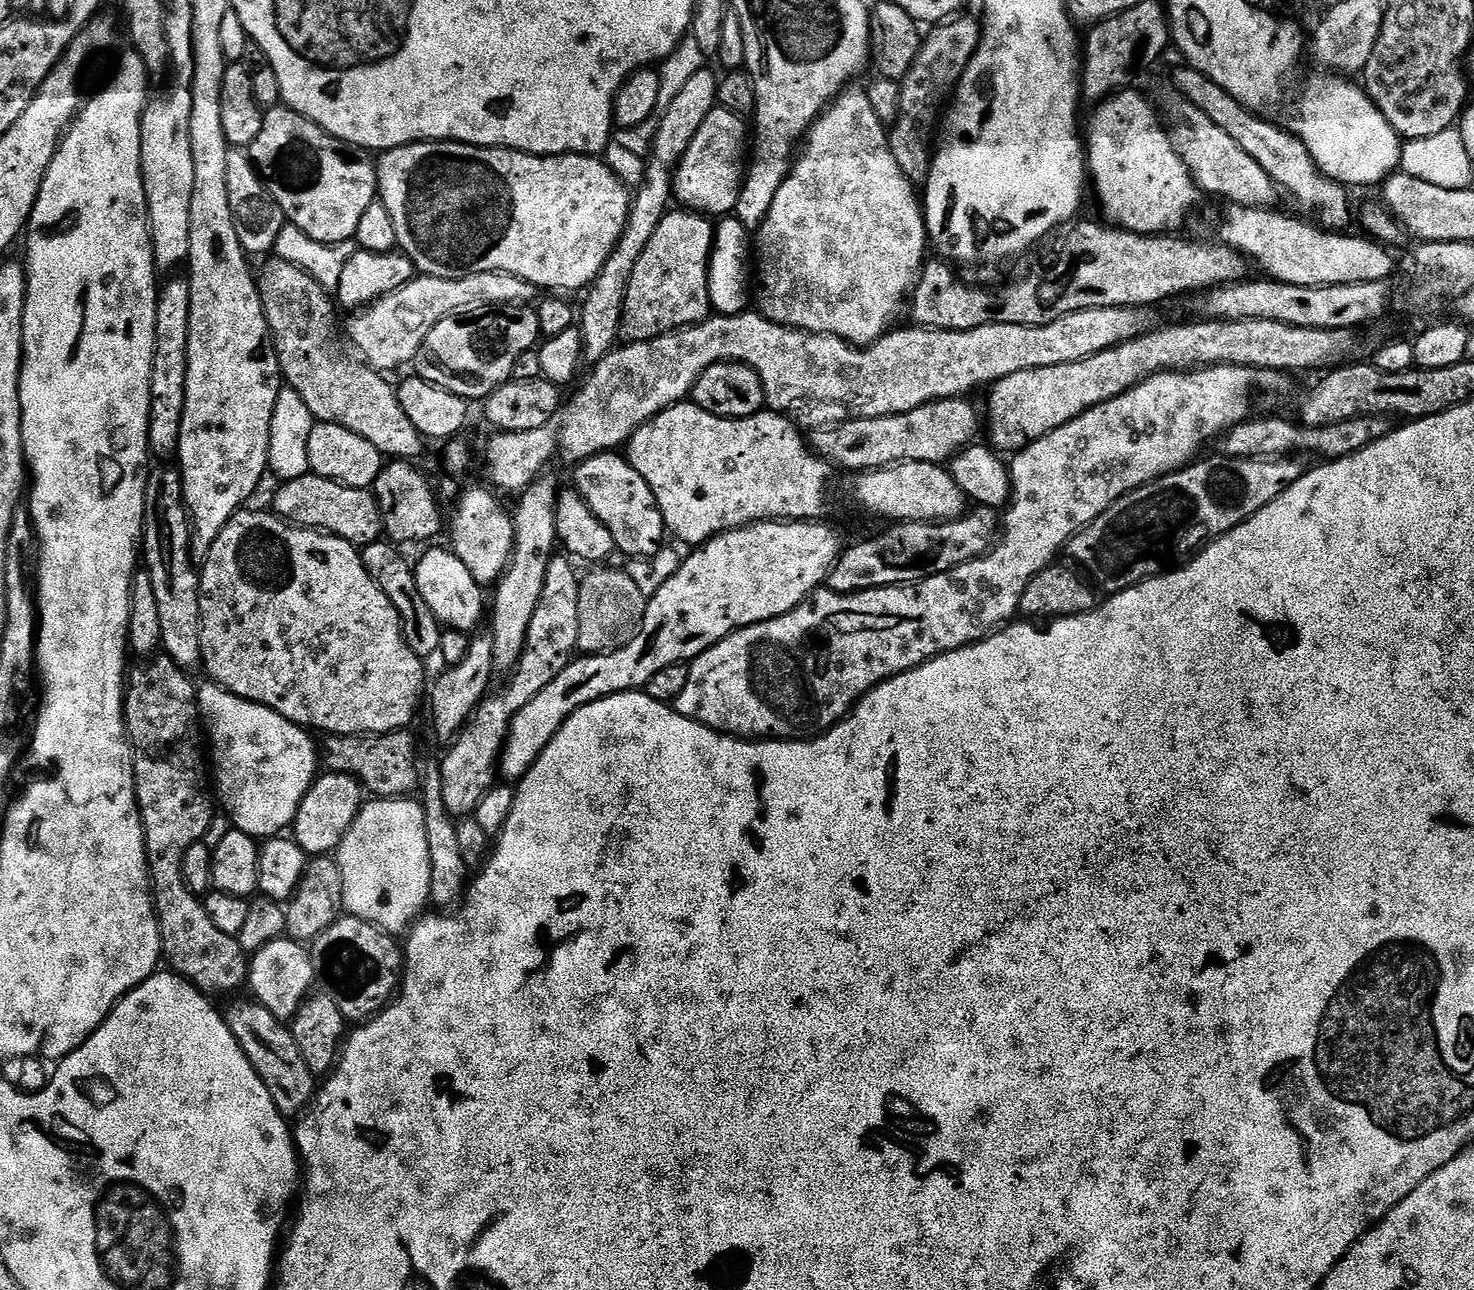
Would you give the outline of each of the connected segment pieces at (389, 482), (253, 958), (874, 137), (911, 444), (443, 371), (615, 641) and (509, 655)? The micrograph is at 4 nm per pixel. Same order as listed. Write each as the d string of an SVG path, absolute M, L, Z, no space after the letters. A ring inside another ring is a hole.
M393 459L381 468L374 485L374 495L380 507L387 539L397 546L432 540L446 524L445 517L444 520L440 517L440 504L432 493L431 482L416 466L406 460Z
M281 938L270 942L270 946L262 946L262 950L251 953L248 962L247 987L252 988L251 995L255 1003L266 1006L266 1010L270 1010L274 1018L285 1022L293 1020L296 1017L296 1011L303 1006L315 984L316 971L312 953L296 940Z
M852 86L841 92L840 95L836 97L834 103L825 108L824 111L820 113L816 123L809 128L807 137L802 144L802 152L804 148L804 157L802 157L801 160L799 157L799 159L793 163L792 169L788 172L788 177L786 177L782 182L782 186L778 188L778 194L774 194L774 202L766 214L766 218L762 223L760 223L760 227L755 233L754 252L755 255L756 252L760 255L760 285L758 285L757 288L755 285L754 288L754 304L760 315L766 317L767 320L772 320L776 324L784 324L787 328L799 328L805 332L824 332L828 336L837 336L838 338L842 338L848 344L867 346L873 344L875 340L878 340L881 336L885 335L885 333L887 333L889 329L897 323L895 320L899 318L900 311L902 311L903 308L905 311L906 297L909 295L910 290L916 287L916 281L919 280L921 272L924 271L926 263L926 255L924 256L924 251L929 251L930 241L928 239L928 228L924 225L924 209L921 201L918 199L917 189L914 187L912 181L906 178L906 174L902 174L902 166L898 166L898 158L894 158L890 143L889 129L886 127L884 121L880 119L879 112L876 112L868 101L867 91L865 91L863 87L861 87L861 89L856 87L857 86Z
M957 398L954 400L935 400L929 404L918 406L906 414L894 414L882 418L866 418L865 420L848 420L845 424L822 428L813 431L810 436L810 444L816 455L833 465L841 464L844 468L852 468L853 473L871 470L873 468L885 468L891 464L902 462L930 462L943 465L951 461L952 457L962 448L968 447L982 432L982 412L971 404L971 399Z
M508 306L500 310L474 312L470 316L447 316L426 334L420 353L414 361L415 375L439 388L445 388L455 396L463 396L469 402L482 402L494 390L512 379L514 362L521 354L533 351L541 339L540 323L536 308L532 306Z
M665 546L658 554L633 559L632 576L627 576L626 571L619 568L600 566L597 572L583 577L578 594L579 651L584 654L616 652L633 640L644 626L649 598L662 590L670 578L674 578L681 563L681 553L676 553L671 546Z
M541 474L536 481L519 493L520 500L512 512L514 526L514 550L504 575L495 585L496 601L490 604L490 635L494 642L494 666L496 672L511 673L524 653L526 634L534 610L538 610L542 590L546 586L546 574L553 556L558 552L556 539L556 480L549 474Z

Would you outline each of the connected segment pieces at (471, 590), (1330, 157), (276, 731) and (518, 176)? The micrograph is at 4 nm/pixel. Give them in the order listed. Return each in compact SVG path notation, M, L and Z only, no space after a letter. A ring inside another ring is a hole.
M447 547L432 548L420 561L415 561L418 591L426 606L434 614L434 618L445 629L472 634L481 627L480 619L486 616L485 589L474 578L470 578L470 570L462 566L462 562Z
M1331 77L1332 80L1312 80L1300 96L1300 105L1296 108L1296 117L1290 123L1291 131L1310 150L1310 158L1330 179L1345 186L1352 184L1383 185L1384 181L1400 168L1402 141L1400 135L1382 118L1378 106L1359 83L1351 84L1351 79Z
M201 683L196 701L200 703L200 719L206 729L207 743L208 740L212 743L210 772L214 777L214 792L218 797L219 807L221 804L222 807L228 808L234 827L257 838L276 838L283 833L280 832L283 828L284 831L291 829L292 819L298 814L298 806L316 781L318 769L322 764L318 744L308 737L311 735L305 729L282 718L282 714L264 704L238 698L219 684Z
M426 140L422 144L407 144L406 146L398 146L397 148L389 148L383 153L384 157L379 157L376 166L376 186L378 189L378 200L386 206L390 218L394 218L394 234L396 235L396 243L399 251L410 258L410 262L416 268L417 273L421 276L433 276L434 278L450 278L457 280L458 278L466 278L470 274L486 274L487 272L509 272L518 278L522 278L526 282L536 285L537 289L544 288L565 288L568 292L576 292L587 289L598 278L598 274L602 270L602 266L610 258L610 254L616 249L616 243L622 238L624 228L628 225L628 215L632 209L633 197L630 195L629 189L623 180L620 180L615 173L611 171L603 159L594 156L577 156L569 154L567 156L531 156L529 152L515 152L513 148L483 148L482 146L474 146L473 144L463 144L457 140Z

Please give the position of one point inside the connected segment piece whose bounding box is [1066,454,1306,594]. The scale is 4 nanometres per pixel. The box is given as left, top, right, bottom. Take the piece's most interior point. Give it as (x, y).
(1157, 527)

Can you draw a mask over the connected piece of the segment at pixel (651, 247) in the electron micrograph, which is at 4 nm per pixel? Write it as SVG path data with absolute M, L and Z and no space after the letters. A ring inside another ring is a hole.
M691 210L664 213L658 230L650 234L642 258L634 266L624 295L624 317L620 336L625 341L653 340L667 332L701 324L713 315L712 289L708 287L708 264L712 260L712 243L716 229L707 215Z

